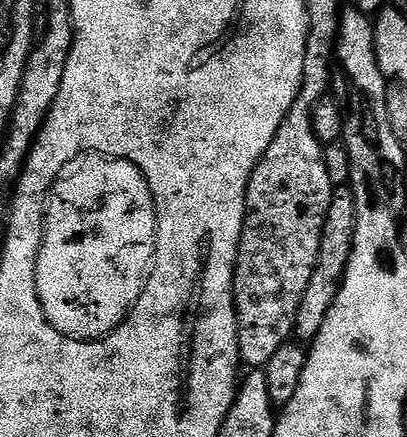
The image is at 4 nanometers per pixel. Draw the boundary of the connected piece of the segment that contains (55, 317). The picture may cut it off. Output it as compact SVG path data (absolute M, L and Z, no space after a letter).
M86 153L78 159L72 159L54 181L53 188L49 190L49 197L45 204L45 236L41 242L39 257L37 258L37 296L47 321L60 335L68 335L70 339L83 339L86 341L104 339L125 320L129 310L139 301L139 297L145 288L145 280L149 278L156 252L157 206L153 204L153 194L141 170L128 163L125 159L110 159L107 155Z

